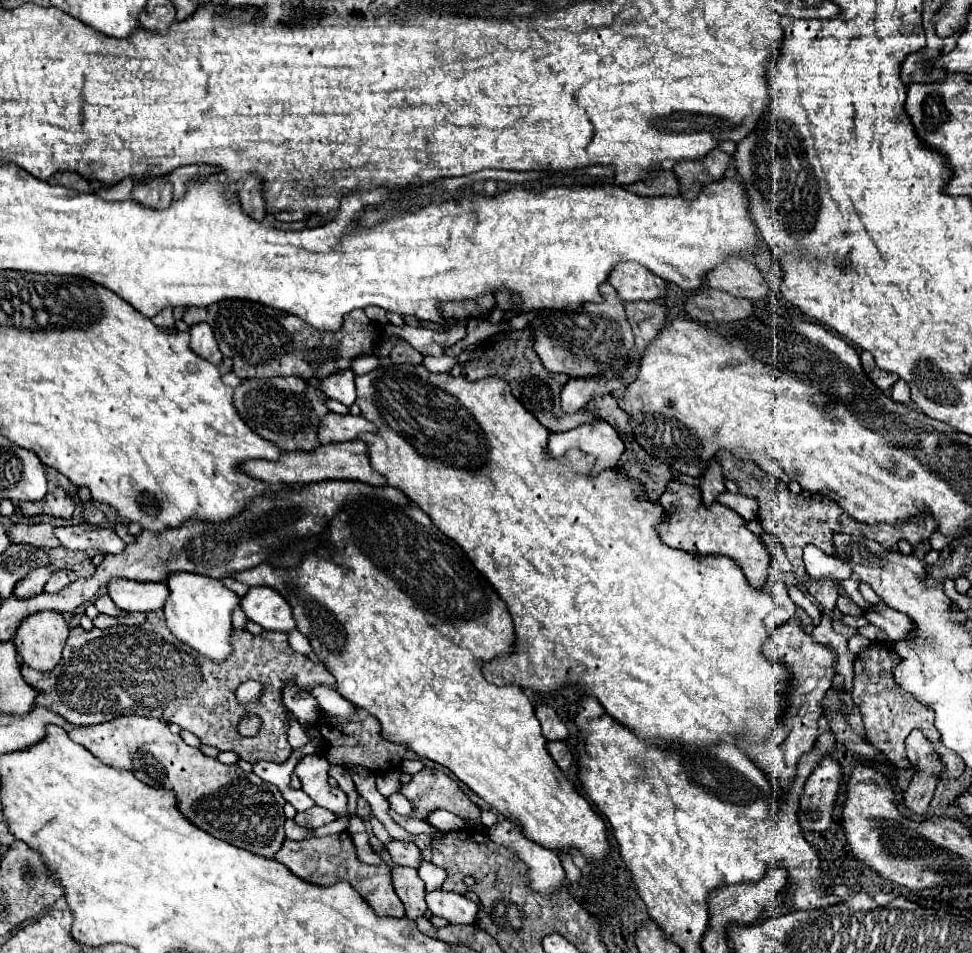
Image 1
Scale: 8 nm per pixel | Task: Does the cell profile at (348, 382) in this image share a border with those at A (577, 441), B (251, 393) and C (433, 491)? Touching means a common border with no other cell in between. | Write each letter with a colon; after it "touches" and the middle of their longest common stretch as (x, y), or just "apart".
A: apart
B: touches (321, 390)
C: touches (355, 389)

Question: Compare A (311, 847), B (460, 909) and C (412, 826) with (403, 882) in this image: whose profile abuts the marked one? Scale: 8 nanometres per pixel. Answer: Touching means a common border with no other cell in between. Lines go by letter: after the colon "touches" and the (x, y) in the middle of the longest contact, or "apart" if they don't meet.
A: touches (396, 892)
B: touches (426, 901)
C: apart

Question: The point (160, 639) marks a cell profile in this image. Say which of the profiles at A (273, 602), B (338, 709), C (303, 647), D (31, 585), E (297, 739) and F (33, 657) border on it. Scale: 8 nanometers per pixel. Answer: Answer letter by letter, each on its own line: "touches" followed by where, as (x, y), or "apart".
A: touches (277, 630)
B: touches (323, 685)
C: touches (295, 650)
D: apart
E: touches (287, 733)
F: touches (56, 665)

